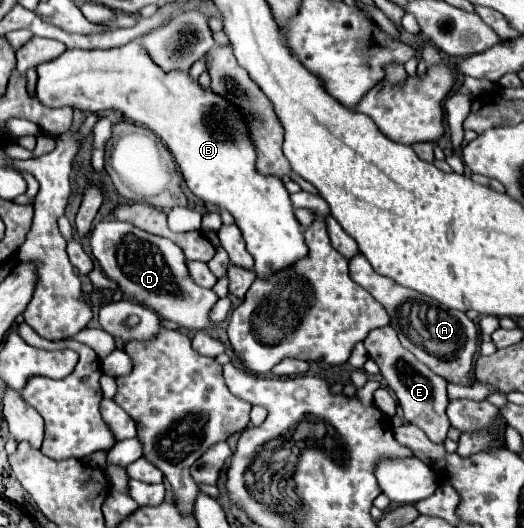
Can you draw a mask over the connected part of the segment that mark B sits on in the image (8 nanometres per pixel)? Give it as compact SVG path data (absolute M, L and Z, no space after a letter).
M133 40L121 48L111 50L65 50L59 58L39 64L37 76L37 100L49 108L71 106L91 112L115 108L131 118L135 124L151 128L171 150L187 188L203 202L217 204L231 212L239 230L243 232L247 250L255 258L253 270L259 278L269 278L275 272L281 272L307 256L309 248L303 238L303 226L295 218L295 208L289 200L289 192L283 180L273 174L257 172L257 152L245 116L227 98L201 88L199 82L189 76L189 72L161 70L143 48L143 44Z

